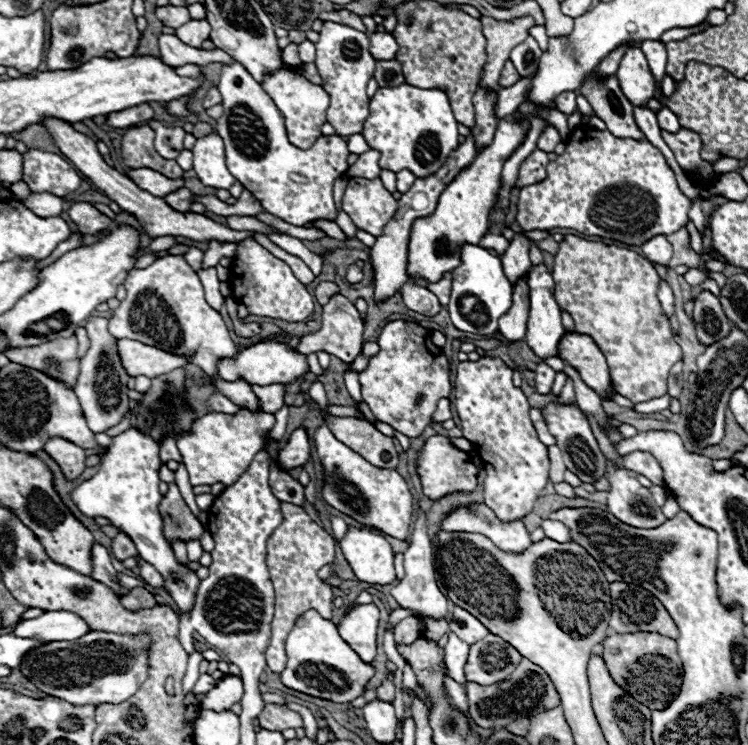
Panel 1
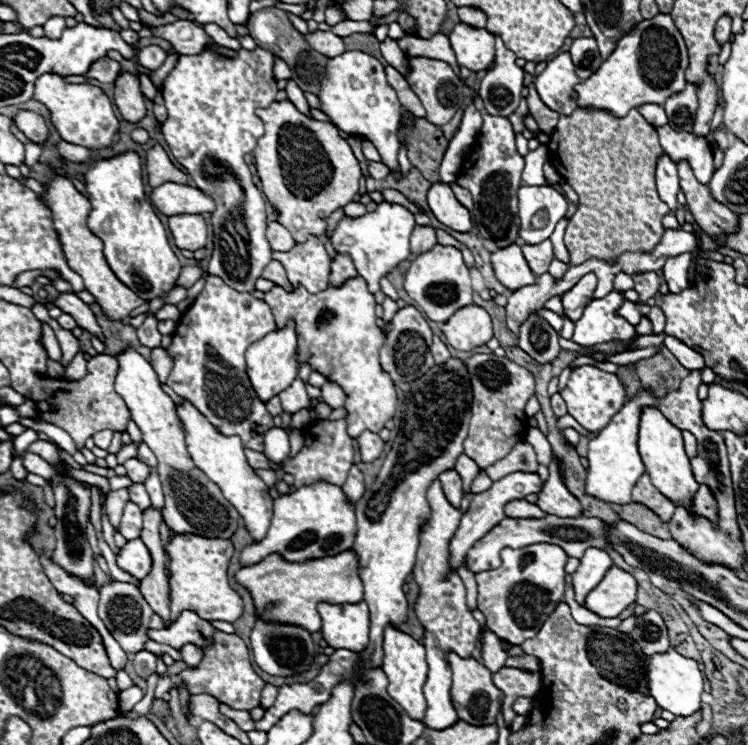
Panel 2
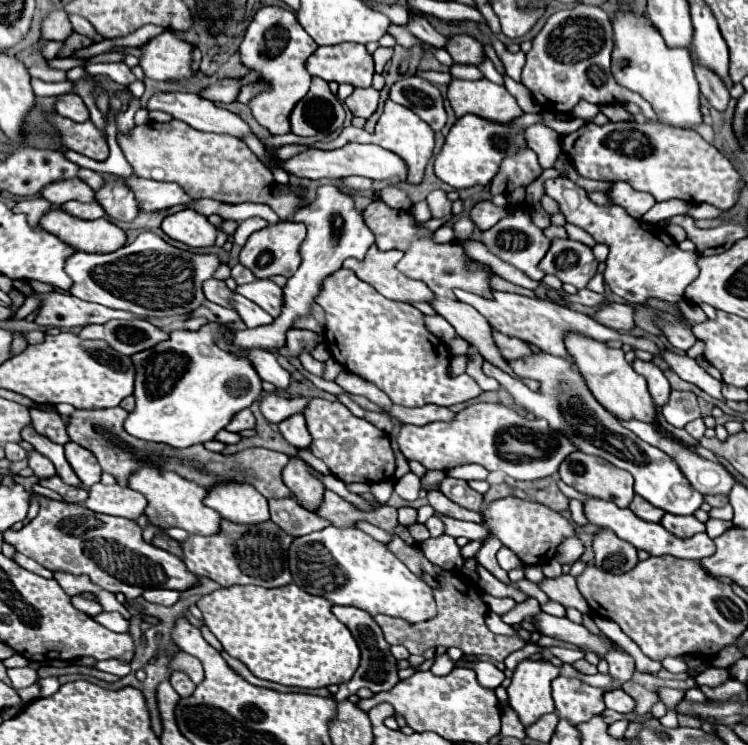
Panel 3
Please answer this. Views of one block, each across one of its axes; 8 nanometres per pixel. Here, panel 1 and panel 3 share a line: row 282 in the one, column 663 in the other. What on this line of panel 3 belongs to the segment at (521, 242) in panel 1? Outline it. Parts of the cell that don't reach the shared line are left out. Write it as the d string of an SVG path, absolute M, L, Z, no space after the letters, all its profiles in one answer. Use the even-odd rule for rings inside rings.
M634 496L634 500L630 502L628 508L630 508L638 518L642 518L642 520L646 520L646 522L660 522L662 516L664 516L664 512L660 512L660 508L652 506L650 502L646 502L646 500L640 498L640 496Z

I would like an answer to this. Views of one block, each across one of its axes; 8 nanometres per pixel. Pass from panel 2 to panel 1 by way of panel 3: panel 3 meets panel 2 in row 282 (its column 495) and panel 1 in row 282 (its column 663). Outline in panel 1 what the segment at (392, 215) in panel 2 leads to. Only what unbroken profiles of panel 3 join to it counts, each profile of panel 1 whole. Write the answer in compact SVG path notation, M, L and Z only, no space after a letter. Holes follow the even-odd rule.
M464 244L460 250L460 266L452 274L452 292L446 306L452 324L458 330L472 334L494 334L498 330L498 320L508 312L512 304L512 284L504 276L502 262L498 256L492 256L486 248L476 244Z

